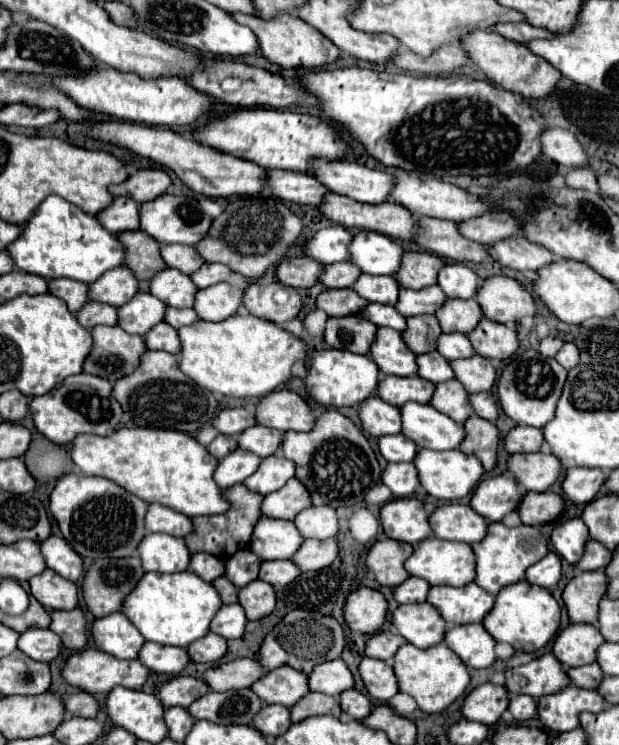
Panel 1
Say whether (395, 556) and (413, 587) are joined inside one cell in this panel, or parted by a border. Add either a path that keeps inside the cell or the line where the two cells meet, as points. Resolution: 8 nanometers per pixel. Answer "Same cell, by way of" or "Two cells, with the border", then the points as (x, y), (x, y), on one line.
Two cells, with the border (393, 589), (396, 586), (398, 586), (398, 584), (402, 584), (404, 580), (407, 580), (409, 576)

